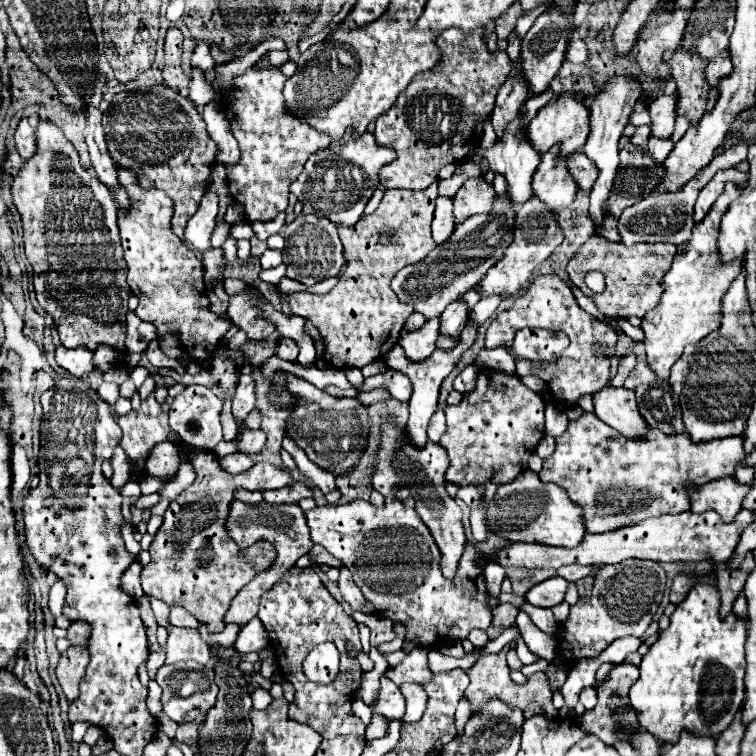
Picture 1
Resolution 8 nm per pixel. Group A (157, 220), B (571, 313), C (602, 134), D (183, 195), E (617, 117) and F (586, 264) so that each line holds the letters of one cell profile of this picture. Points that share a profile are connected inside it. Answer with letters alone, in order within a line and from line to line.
A
B
C E
D
F

